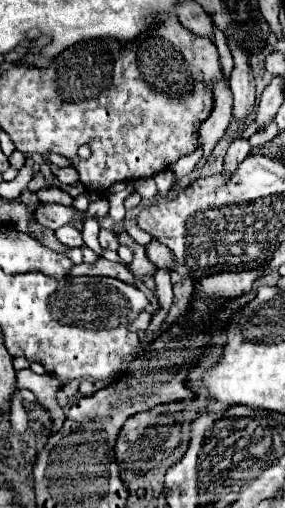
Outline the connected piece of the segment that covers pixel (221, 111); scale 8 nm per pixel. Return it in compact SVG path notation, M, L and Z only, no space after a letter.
M218 82L214 84L214 108L210 112L210 116L202 122L198 134L200 134L200 142L204 146L204 158L198 162L196 170L200 170L206 162L206 156L210 156L214 144L224 136L228 124L230 124L230 116L232 116L232 96L230 96L230 86L226 82Z

